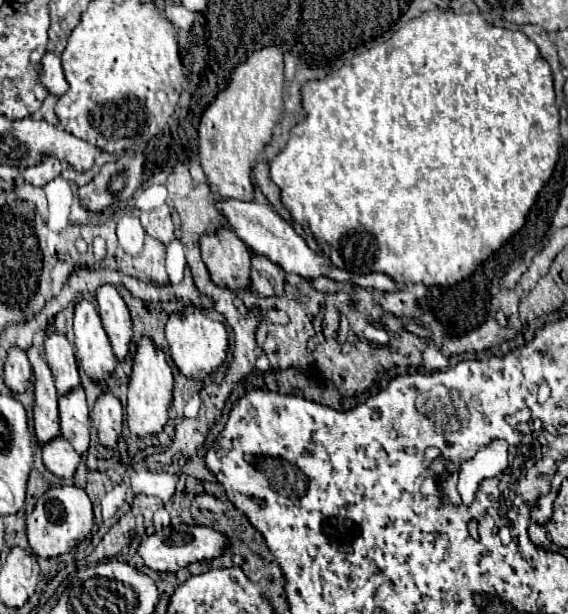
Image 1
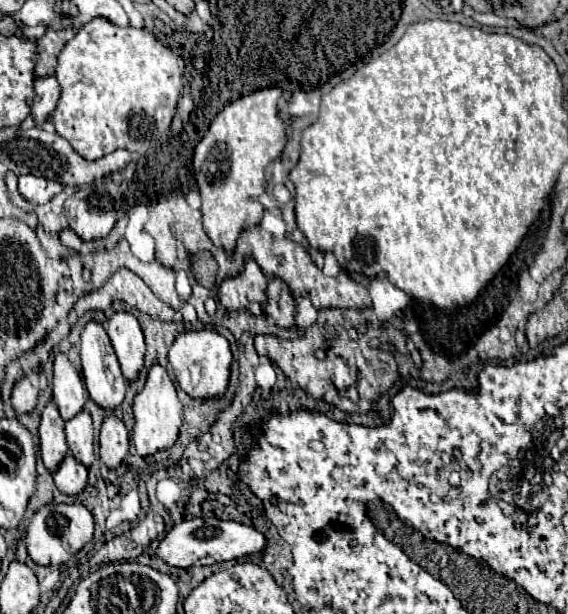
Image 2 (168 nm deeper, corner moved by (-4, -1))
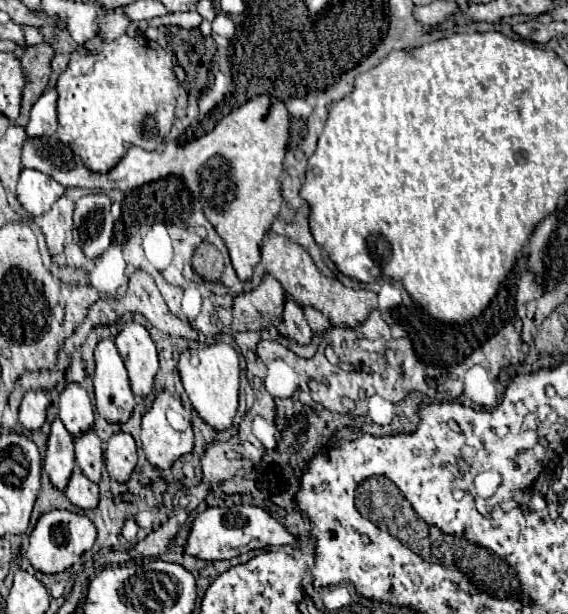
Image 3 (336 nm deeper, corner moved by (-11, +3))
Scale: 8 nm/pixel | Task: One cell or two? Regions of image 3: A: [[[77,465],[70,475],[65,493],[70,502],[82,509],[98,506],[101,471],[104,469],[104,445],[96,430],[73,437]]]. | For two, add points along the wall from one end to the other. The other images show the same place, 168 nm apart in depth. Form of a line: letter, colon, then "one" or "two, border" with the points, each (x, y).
A: two, border (77, 465), (87, 477), (97, 483)

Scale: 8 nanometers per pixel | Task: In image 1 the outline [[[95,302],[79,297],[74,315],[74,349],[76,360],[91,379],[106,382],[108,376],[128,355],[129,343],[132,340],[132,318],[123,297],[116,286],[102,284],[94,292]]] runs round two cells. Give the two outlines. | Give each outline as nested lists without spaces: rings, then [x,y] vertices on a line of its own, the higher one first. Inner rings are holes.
[[[102,284],[94,292],[97,312],[118,362],[128,355],[132,340],[132,318],[116,286]]]
[[[79,297],[74,311],[76,360],[91,379],[106,382],[118,365],[95,302]]]

